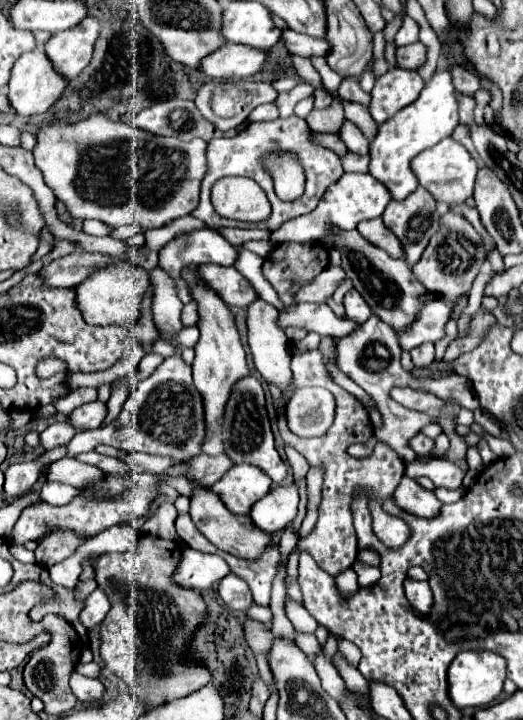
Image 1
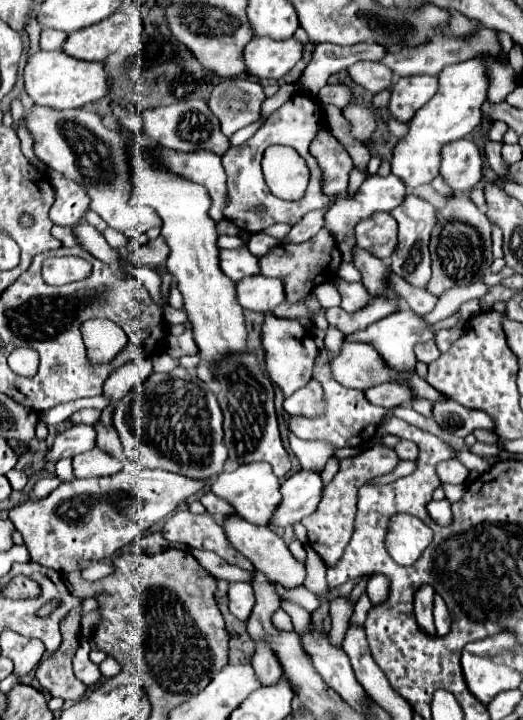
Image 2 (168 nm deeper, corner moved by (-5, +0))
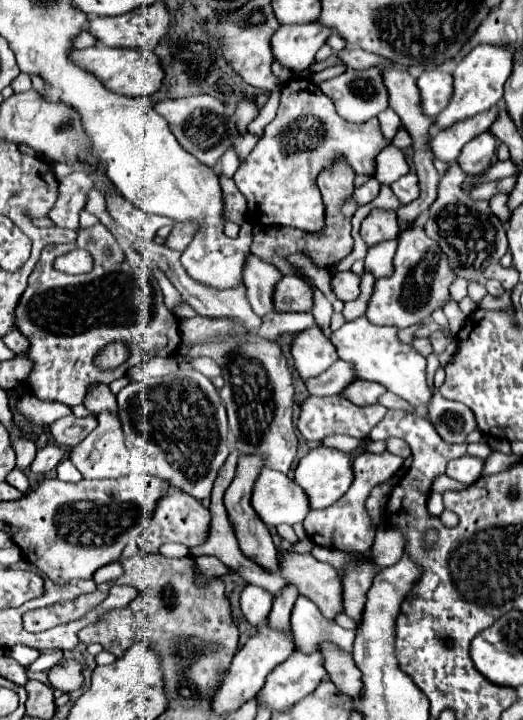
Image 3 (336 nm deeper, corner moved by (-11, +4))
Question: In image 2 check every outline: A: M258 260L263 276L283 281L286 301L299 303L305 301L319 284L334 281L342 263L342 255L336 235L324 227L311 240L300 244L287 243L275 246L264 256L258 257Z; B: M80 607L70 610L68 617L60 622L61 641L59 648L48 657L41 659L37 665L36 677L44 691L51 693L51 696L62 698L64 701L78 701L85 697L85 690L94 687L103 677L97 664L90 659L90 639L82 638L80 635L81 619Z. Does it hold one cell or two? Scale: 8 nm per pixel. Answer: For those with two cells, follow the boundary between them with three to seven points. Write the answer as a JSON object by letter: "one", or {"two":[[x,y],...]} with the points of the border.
{"A":"one","B":{"two":[[80,636],[71,660],[71,666],[73,673],[87,687]]}}

